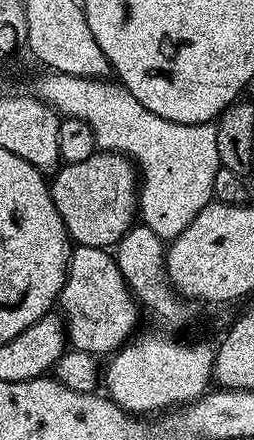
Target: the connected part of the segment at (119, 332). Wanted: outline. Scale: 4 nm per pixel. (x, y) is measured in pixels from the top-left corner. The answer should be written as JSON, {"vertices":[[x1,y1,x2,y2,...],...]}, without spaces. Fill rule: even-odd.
{"vertices":[[77,245,69,255,69,273,59,298,68,344,94,355,112,355,138,332,139,306,108,248]]}

